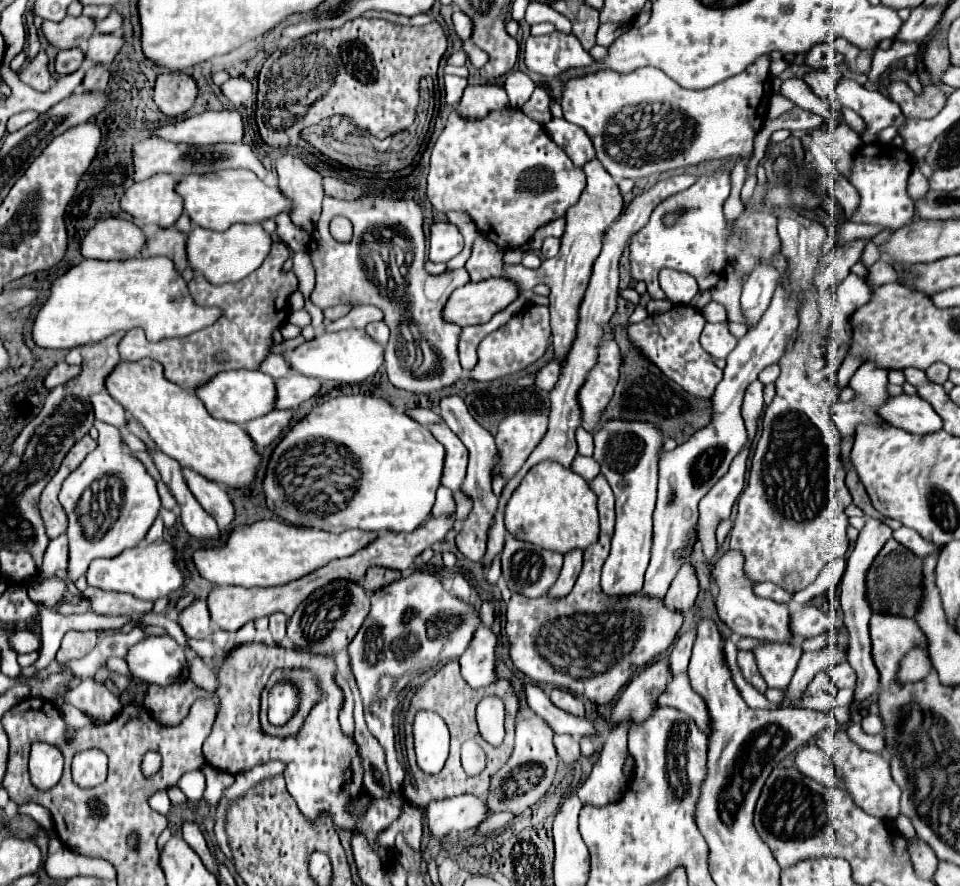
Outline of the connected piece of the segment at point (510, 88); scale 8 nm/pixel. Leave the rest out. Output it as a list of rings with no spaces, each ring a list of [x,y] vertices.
[[[511,72],[505,80],[505,88],[507,88],[507,96],[509,96],[509,104],[513,108],[521,108],[529,98],[531,98],[531,90],[535,90],[533,80],[525,74],[525,72]]]

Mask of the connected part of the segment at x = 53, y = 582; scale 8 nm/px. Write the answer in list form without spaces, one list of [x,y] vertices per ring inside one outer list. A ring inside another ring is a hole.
[[[53,576],[47,582],[29,586],[27,590],[29,590],[29,598],[33,598],[33,602],[37,602],[37,604],[43,602],[47,608],[55,608],[67,592],[67,582],[63,578]]]

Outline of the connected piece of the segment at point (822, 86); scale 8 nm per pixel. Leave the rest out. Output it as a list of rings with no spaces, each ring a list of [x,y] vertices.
[[[831,70],[809,72],[803,78],[811,86],[813,94],[817,94],[821,100],[825,100],[837,116],[841,116],[841,102],[839,102],[837,92],[835,92],[835,86],[837,86],[839,78],[841,78],[841,74],[839,72],[831,72]]]

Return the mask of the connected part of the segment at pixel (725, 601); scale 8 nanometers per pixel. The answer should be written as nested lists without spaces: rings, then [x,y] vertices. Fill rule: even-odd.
[[[731,548],[723,552],[711,568],[711,578],[717,584],[717,614],[719,618],[739,636],[751,636],[751,638],[769,638],[775,642],[793,642],[801,644],[803,638],[793,636],[789,630],[789,608],[785,604],[777,604],[767,598],[759,598],[753,592],[755,582],[745,576],[745,560],[741,552],[733,552]]]

